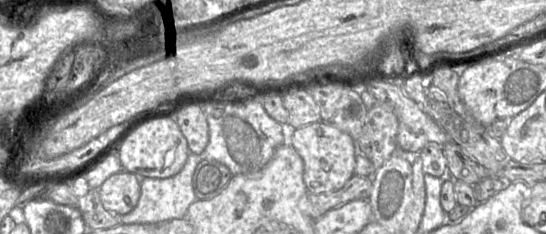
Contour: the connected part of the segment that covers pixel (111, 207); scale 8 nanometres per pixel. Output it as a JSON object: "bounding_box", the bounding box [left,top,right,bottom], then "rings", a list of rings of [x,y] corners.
{"bounding_box":[98,169,144,214],"rings":[[[124,169],[109,176],[98,188],[103,207],[114,214],[129,213],[140,197],[139,177],[144,176]]]}

